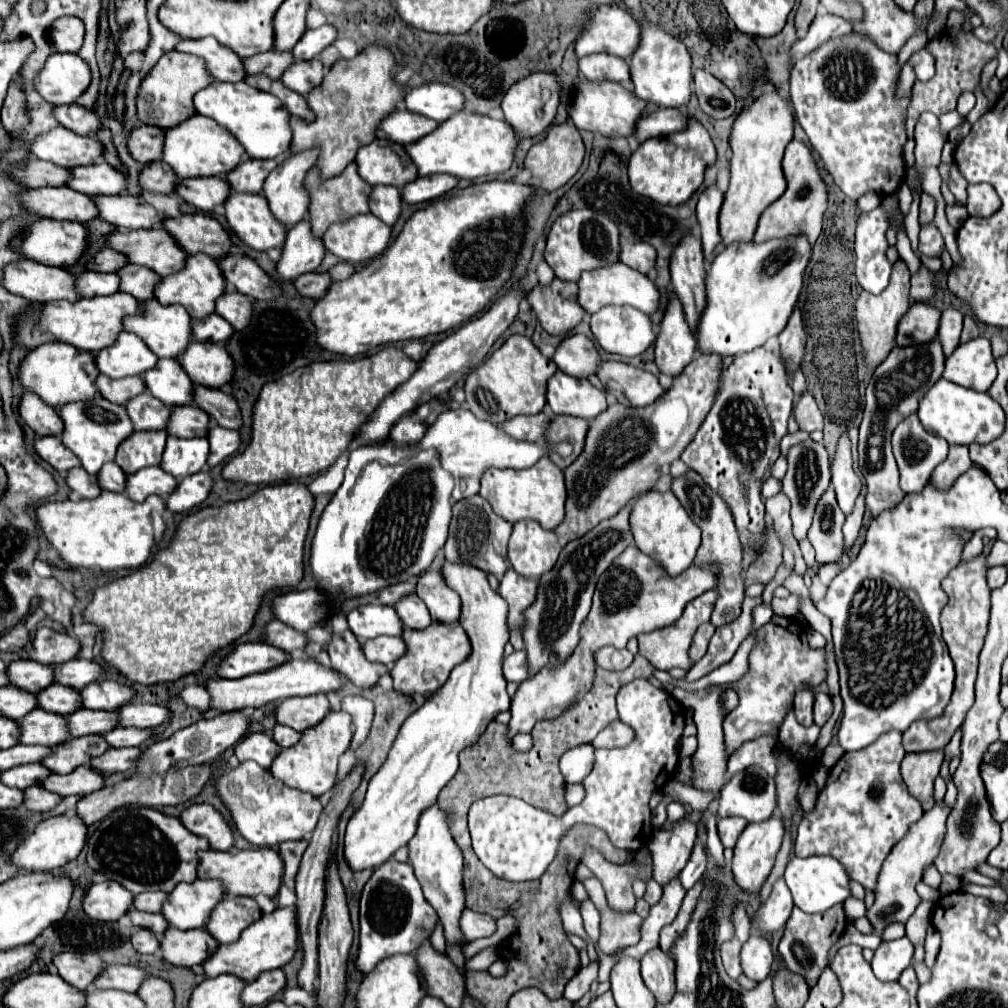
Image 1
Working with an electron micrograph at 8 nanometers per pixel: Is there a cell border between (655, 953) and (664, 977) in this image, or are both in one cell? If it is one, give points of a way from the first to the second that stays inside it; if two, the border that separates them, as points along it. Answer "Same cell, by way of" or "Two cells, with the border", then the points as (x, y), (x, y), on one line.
Same cell, by way of (662, 965)

